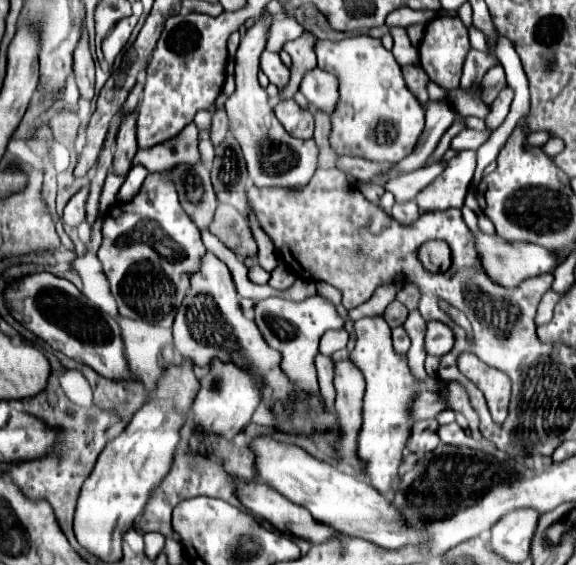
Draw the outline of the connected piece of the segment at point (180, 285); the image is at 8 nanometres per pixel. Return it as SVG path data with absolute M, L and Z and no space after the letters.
M160 172L160 174L148 174L140 192L130 200L130 202L116 202L102 218L102 244L98 248L98 258L104 266L104 274L110 282L110 288L112 288L112 294L116 298L116 304L118 304L118 310L122 316L126 318L132 318L132 320L146 320L150 324L156 324L156 326L162 326L162 328L172 328L172 322L174 322L174 316L176 316L176 310L178 306L182 304L184 296L186 296L186 290L190 288L190 274L194 274L194 270L198 270L198 262L202 260L202 254L206 254L206 246L202 244L202 238L200 238L200 230L194 226L194 222L188 218L188 214L182 210L180 202L178 202L178 192L174 190L174 186L170 186L170 182L166 182L166 178L162 178L162 174L166 172Z

